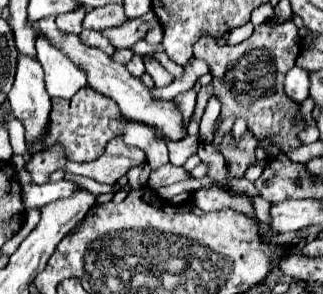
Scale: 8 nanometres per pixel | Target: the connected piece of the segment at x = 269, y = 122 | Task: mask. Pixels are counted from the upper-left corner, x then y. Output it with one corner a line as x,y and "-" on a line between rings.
285,22
281,26
255,28
255,32
237,46
219,46
213,38
205,36
193,46
193,56
209,64
213,82
209,86
201,86
197,92
193,120
189,120
191,136
199,134
199,120
205,112
205,104
209,96
215,94
221,100
221,118
245,118
257,140
265,144
277,144
283,148
283,152
301,146
297,134
305,128
305,124
293,124
293,116
299,104
289,100
283,92
285,72
295,66
295,58
299,56
299,36
295,24

